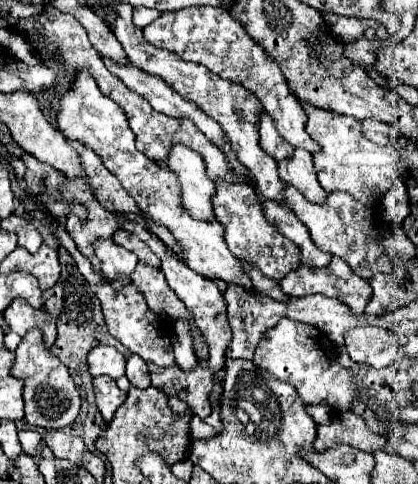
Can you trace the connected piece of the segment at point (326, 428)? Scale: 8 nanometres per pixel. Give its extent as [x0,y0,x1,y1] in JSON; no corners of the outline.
[314,411,396,453]

